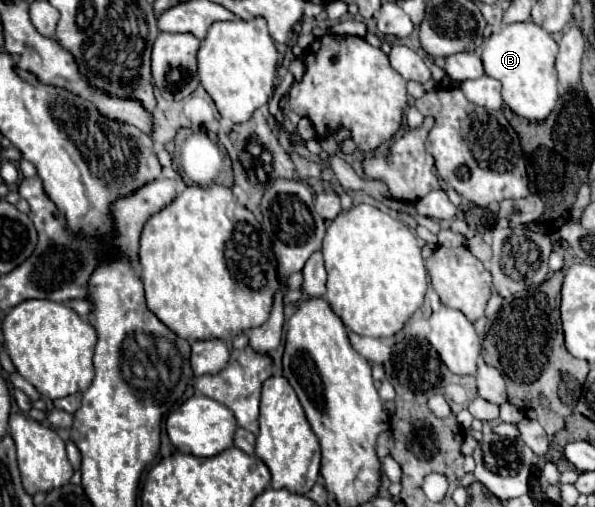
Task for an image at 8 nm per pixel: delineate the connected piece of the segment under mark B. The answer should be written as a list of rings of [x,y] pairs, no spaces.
[[[533,21],[503,25],[485,41],[481,53],[485,73],[501,81],[503,101],[513,113],[529,121],[543,121],[553,111],[559,99],[555,73],[557,49],[555,39]]]

